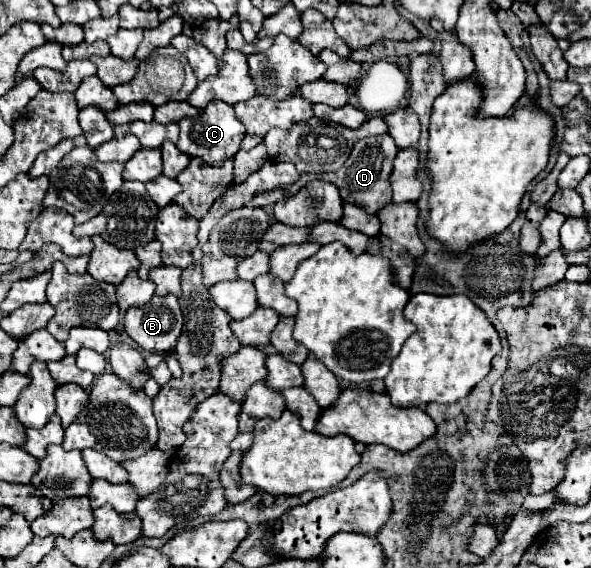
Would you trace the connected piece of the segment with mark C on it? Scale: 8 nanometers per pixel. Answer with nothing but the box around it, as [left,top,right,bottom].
[177,100,245,166]

